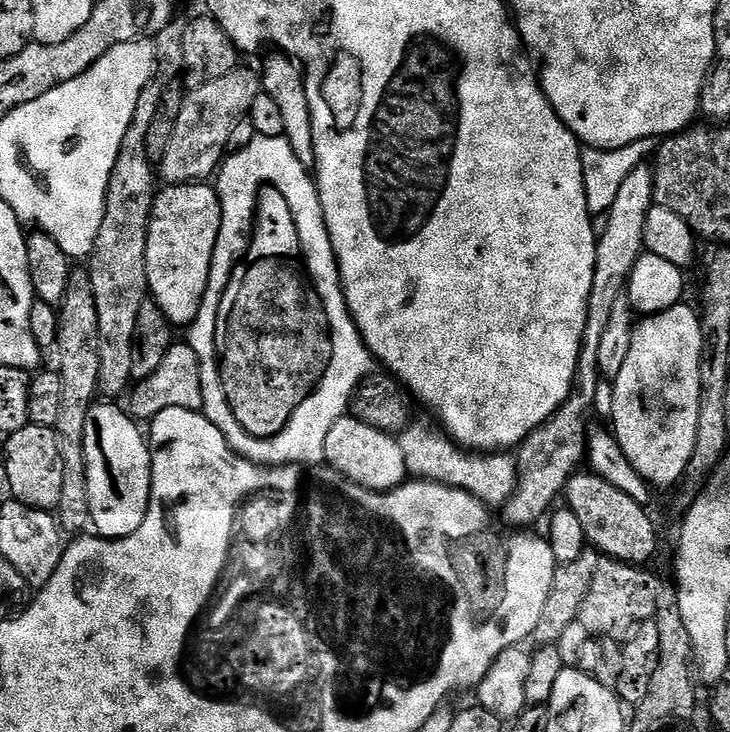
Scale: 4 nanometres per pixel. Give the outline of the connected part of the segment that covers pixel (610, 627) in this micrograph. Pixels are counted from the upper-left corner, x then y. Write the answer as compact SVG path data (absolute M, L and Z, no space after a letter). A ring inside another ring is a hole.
M601 559L598 571L594 573L594 582L590 582L590 594L586 594L586 602L582 602L579 624L586 626L590 636L605 636L623 641L635 632L639 624L644 624L656 615L658 594L662 587L661 581L656 581L656 576L644 566L624 564L621 560Z

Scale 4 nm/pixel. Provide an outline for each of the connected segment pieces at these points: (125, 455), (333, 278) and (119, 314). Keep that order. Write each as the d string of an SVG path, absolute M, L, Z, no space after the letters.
M116 402L93 403L90 414L86 414L86 490L92 515L91 527L95 535L106 540L121 540L138 526L142 526L142 518L146 518L146 510L150 502L150 486L152 485L152 451L148 449L148 441L141 425L127 411L119 408Z
M255 136L249 144L237 147L232 156L236 168L231 168L228 162L221 163L214 176L214 187L221 202L228 200L228 183L244 184L249 180L256 190L271 186L282 198L286 198L286 206L290 206L290 214L298 230L299 251L304 252L306 275L315 288L321 304L326 310L328 333L332 335L332 357L326 366L326 374L321 378L320 385L311 392L294 410L290 422L276 436L266 438L262 442L264 456L272 466L301 466L324 460L326 434L330 434L330 426L343 416L349 415L352 396L356 387L367 376L373 375L374 357L364 345L358 326L348 312L348 304L344 300L344 286L340 282L340 271L334 254L334 246L330 242L330 230L326 230L326 222L322 214L320 192L316 189L316 181L310 175L309 169L298 162L298 158L290 150L286 137Z
M173 19L154 38L156 45L156 67L151 80L142 90L142 98L138 98L138 106L134 106L134 118L130 118L130 127L122 138L122 146L118 150L118 158L114 162L114 170L110 174L110 182L106 190L104 217L98 230L98 238L94 242L94 250L90 253L92 264L87 265L90 282L94 290L94 302L98 306L98 378L100 379L99 395L104 398L120 398L129 391L133 383L130 366L134 362L134 322L138 322L138 310L142 310L142 302L149 299L148 279L146 278L146 238L148 223L152 217L152 204L158 191L158 176L154 171L153 161L146 154L146 134L150 134L150 126L154 122L154 114L158 114L160 100L164 93L173 85L172 80L181 75L183 64L183 32L185 21Z

